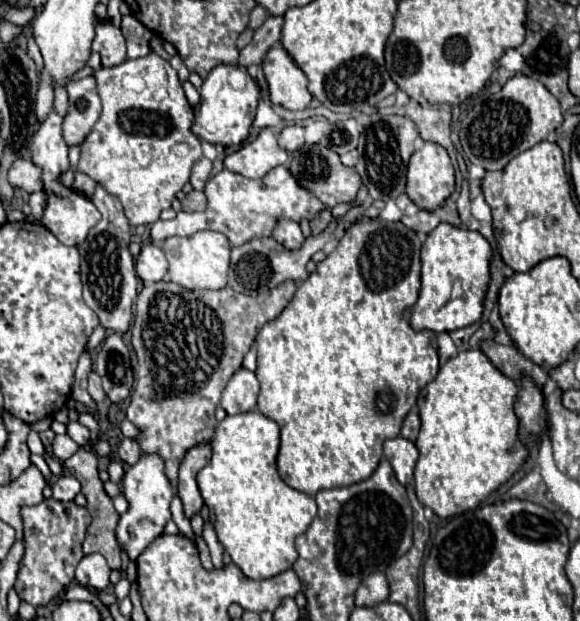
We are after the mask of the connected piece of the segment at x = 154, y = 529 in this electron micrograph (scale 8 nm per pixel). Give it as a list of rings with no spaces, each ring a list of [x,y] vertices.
[[[141,454],[137,464],[133,464],[123,476],[123,496],[129,502],[129,510],[121,516],[117,526],[119,544],[127,550],[129,558],[135,560],[165,528],[171,518],[169,504],[173,498],[173,488],[165,476],[165,462],[159,454]]]

